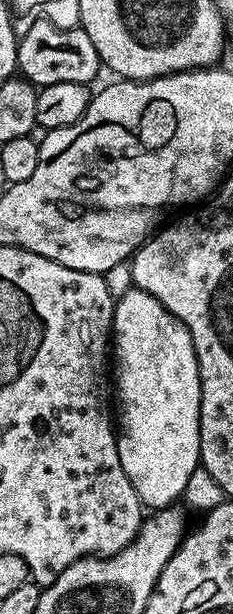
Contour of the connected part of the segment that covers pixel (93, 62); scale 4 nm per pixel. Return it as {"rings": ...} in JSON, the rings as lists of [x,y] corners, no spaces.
{"rings":[[[38,19],[29,25],[29,32],[16,44],[16,66],[19,74],[37,88],[59,85],[61,81],[78,81],[91,84],[92,78],[102,71],[98,49],[86,37],[83,27],[59,28],[51,21]]]}

